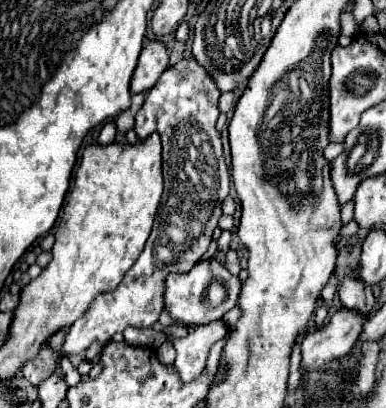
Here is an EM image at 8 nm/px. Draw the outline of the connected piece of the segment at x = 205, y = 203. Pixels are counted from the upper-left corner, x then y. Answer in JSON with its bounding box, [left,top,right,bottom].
[22,59,230,385]

